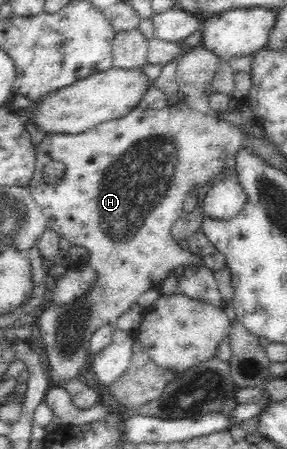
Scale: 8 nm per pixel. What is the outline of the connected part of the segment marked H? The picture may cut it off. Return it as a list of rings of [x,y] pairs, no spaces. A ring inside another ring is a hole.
[[[203,43],[199,46],[191,47],[185,49],[185,51],[179,56],[176,70],[176,79],[179,85],[179,90],[183,94],[187,95],[187,99],[176,106],[169,106],[165,110],[153,110],[153,109],[141,109],[136,107],[115,120],[108,120],[107,122],[98,124],[85,132],[67,134],[67,133],[55,133],[50,135],[45,135],[44,139],[40,144],[36,146],[36,167],[30,182],[30,191],[32,192],[33,198],[39,208],[44,214],[47,228],[55,231],[62,242],[65,245],[75,245],[83,246],[89,250],[89,257],[85,262],[87,265],[91,265],[97,275],[99,275],[99,280],[97,284],[87,292],[87,294],[81,294],[77,301],[72,301],[65,304],[59,304],[59,306],[54,305],[50,307],[49,305],[43,306],[39,311],[37,318],[37,325],[41,328],[41,337],[43,337],[43,342],[45,343],[45,352],[47,356],[48,364],[48,379],[50,382],[50,387],[61,387],[63,382],[71,382],[71,380],[79,379],[83,374],[89,371],[91,353],[89,353],[89,338],[92,338],[93,332],[101,328],[101,326],[114,324],[119,316],[123,315],[131,305],[136,304],[139,296],[147,290],[157,289],[159,285],[165,278],[173,271],[177,266],[185,267],[202,267],[207,263],[207,260],[202,258],[199,254],[193,254],[188,251],[188,249],[181,249],[178,242],[170,235],[171,225],[184,213],[183,203],[187,193],[192,189],[198,189],[200,186],[206,185],[209,180],[215,178],[218,180],[217,174],[227,165],[226,160],[230,157],[235,156],[238,150],[246,142],[243,133],[233,125],[225,121],[225,119],[216,118],[216,112],[213,111],[208,103],[208,93],[211,91],[209,88],[219,64],[222,60],[209,49],[203,47]],[[51,161],[59,161],[65,163],[66,170],[63,180],[59,184],[47,184],[42,177],[42,170],[45,168],[47,163]]]

